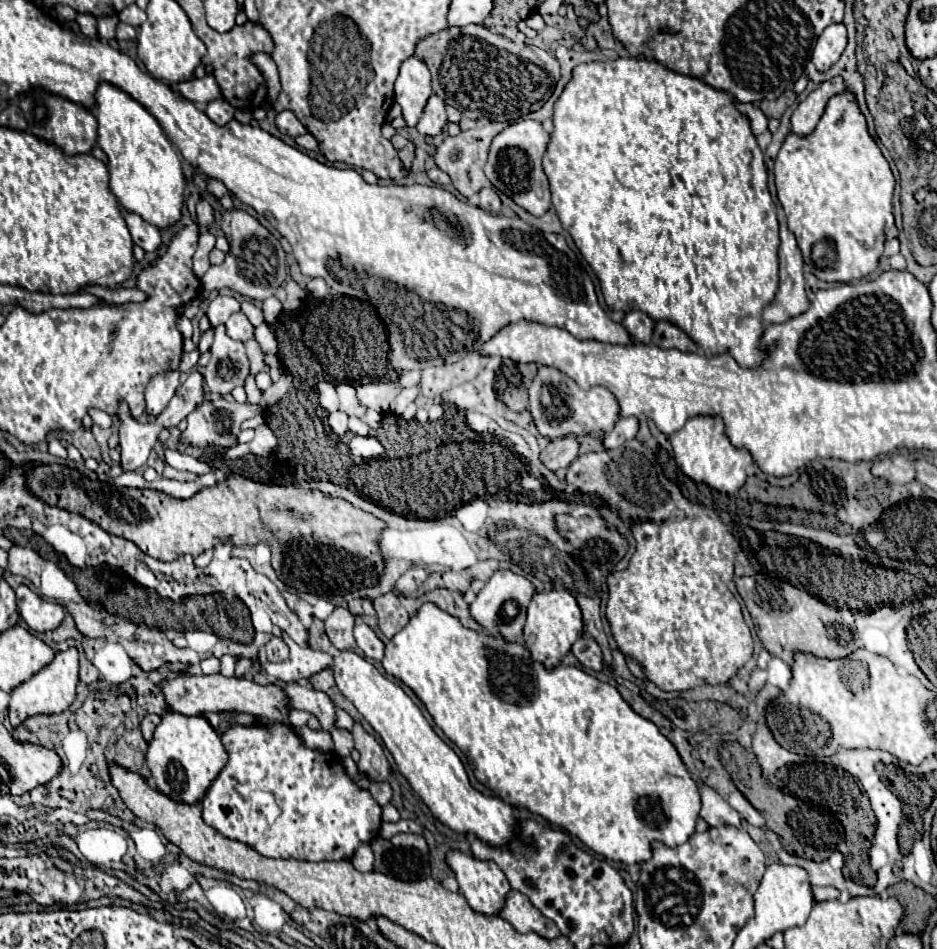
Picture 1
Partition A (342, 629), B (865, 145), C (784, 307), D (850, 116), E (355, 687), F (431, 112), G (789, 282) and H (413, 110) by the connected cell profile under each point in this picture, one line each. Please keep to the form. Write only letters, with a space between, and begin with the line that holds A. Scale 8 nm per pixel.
A
B D
C G
E
F
H

